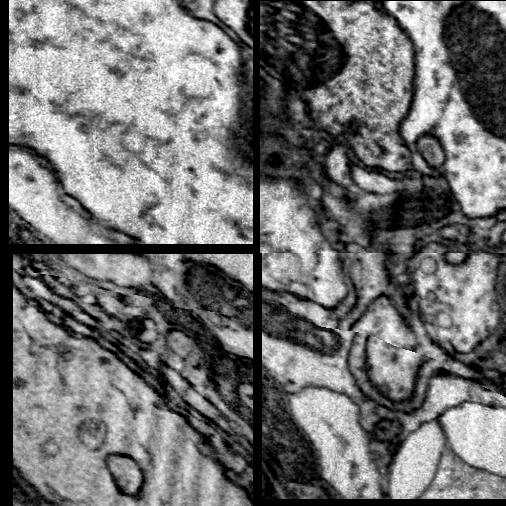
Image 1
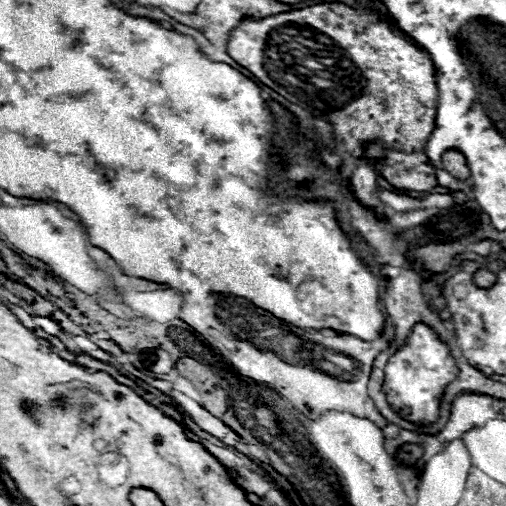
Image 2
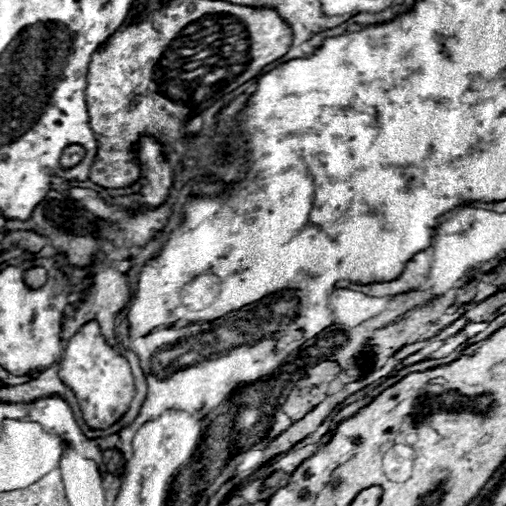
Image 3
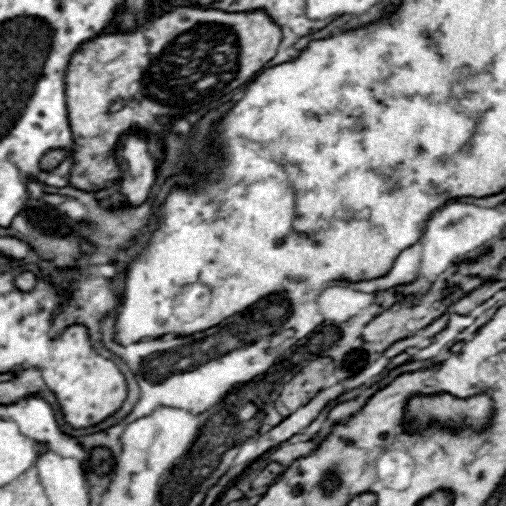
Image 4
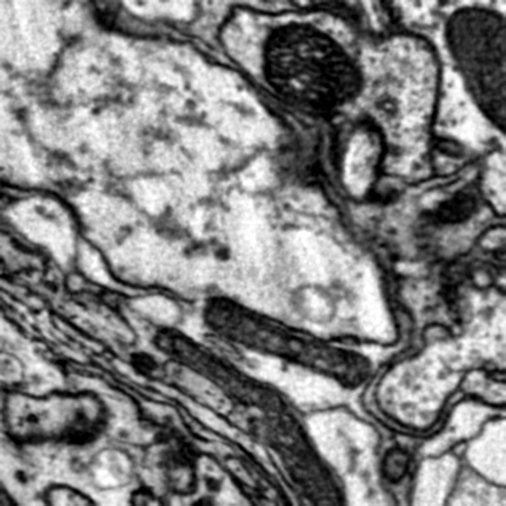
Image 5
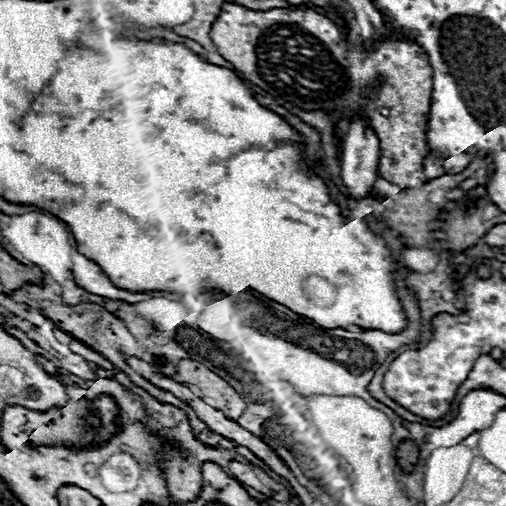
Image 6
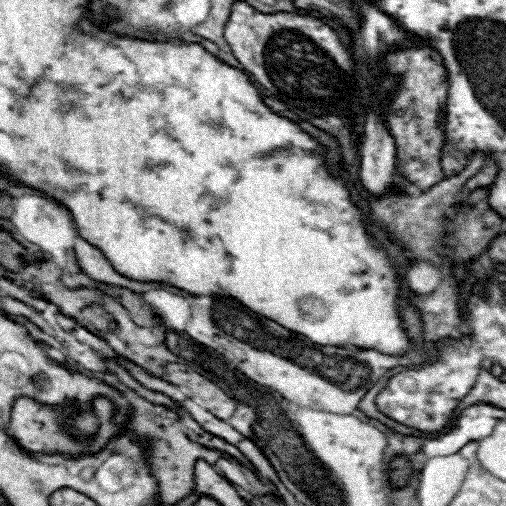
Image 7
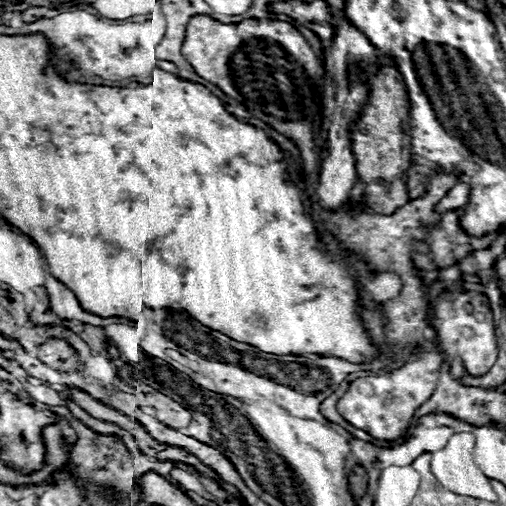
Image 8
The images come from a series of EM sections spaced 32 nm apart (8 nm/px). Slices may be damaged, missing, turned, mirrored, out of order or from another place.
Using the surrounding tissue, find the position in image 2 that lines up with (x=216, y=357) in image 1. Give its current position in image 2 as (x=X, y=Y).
(x=232, y=383)

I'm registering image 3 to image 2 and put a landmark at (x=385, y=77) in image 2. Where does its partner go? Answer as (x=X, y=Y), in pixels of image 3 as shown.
(x=134, y=73)

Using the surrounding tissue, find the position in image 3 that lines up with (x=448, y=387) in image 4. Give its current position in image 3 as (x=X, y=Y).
(x=456, y=385)

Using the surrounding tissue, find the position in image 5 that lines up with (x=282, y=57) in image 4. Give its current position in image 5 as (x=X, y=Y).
(x=220, y=58)

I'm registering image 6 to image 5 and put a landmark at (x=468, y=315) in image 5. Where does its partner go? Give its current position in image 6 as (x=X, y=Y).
(x=472, y=304)

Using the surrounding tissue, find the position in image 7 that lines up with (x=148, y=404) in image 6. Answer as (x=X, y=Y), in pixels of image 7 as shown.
(x=142, y=404)

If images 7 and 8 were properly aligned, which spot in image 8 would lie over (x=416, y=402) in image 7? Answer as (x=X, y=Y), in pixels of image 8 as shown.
(x=373, y=407)

